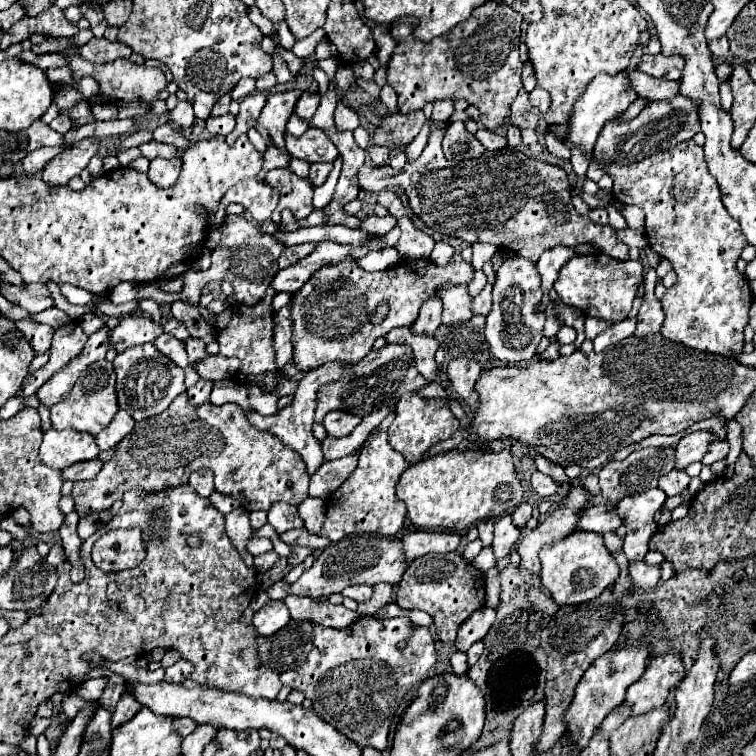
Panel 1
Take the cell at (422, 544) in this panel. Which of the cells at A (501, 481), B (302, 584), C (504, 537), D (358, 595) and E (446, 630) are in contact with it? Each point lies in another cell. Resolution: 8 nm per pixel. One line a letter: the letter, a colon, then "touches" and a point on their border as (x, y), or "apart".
A: touches (439, 529)
B: touches (404, 549)
C: apart
D: apart
E: touches (432, 552)

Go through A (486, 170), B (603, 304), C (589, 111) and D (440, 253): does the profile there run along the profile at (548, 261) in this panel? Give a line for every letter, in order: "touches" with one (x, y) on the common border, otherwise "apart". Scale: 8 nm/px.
A: touches (553, 247)
B: touches (560, 270)
C: apart
D: apart

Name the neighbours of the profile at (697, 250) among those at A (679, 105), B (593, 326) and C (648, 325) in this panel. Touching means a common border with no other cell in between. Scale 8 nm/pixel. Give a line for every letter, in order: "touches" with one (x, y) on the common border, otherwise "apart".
A: touches (641, 159)
B: apart
C: touches (664, 315)

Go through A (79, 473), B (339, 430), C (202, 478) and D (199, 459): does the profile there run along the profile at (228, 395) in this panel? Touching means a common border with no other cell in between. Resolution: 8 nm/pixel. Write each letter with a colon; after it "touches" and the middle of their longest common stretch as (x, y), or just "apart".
A: apart
B: apart
C: apart
D: touches (227, 403)

